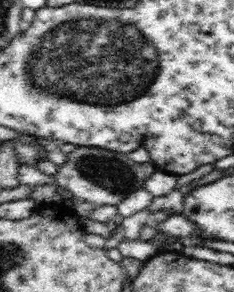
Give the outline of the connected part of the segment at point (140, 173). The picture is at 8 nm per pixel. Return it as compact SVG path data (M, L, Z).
M81 146L68 155L68 162L59 167L55 178L63 188L73 192L79 201L89 201L97 206L116 206L131 193L144 188L145 181L157 171L153 162L137 163L126 155L102 148Z

